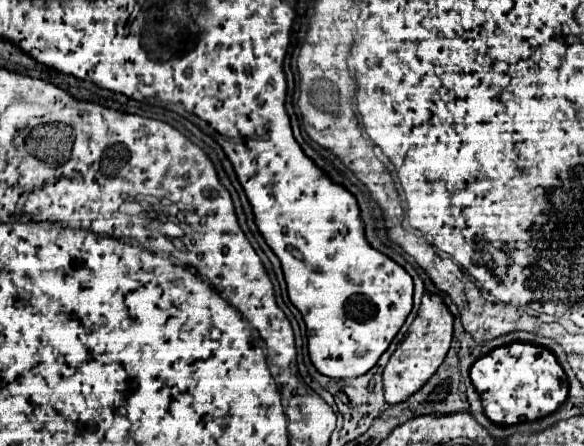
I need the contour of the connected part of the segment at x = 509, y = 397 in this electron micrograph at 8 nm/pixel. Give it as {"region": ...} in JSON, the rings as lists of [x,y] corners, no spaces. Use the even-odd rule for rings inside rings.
{"region":[[[511,342],[481,356],[471,366],[471,382],[483,400],[485,414],[495,424],[507,426],[523,420],[537,420],[555,412],[567,398],[567,376],[555,354],[529,342]]]}

